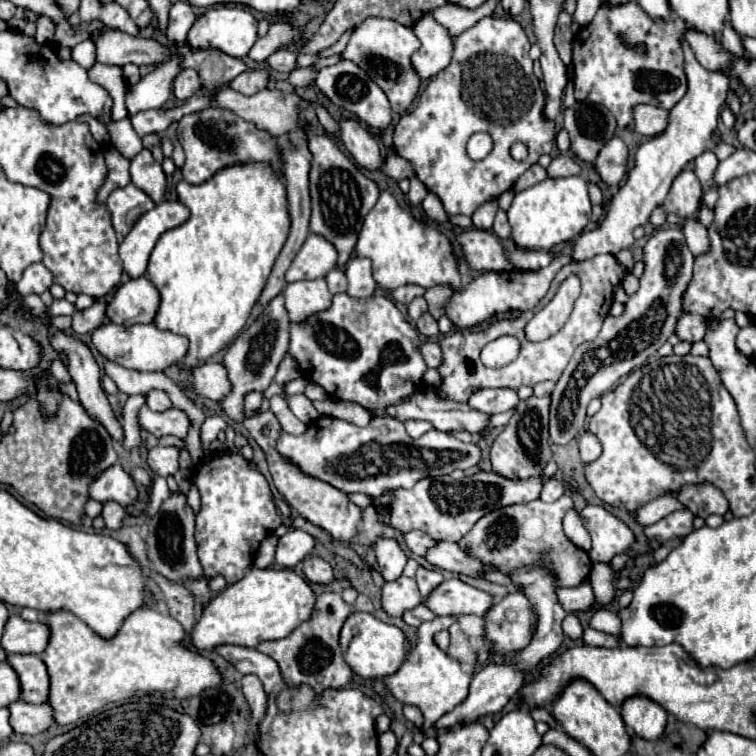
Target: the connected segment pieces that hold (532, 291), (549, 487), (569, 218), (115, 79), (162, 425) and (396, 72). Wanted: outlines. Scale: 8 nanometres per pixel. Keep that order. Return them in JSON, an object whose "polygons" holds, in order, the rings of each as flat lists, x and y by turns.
{"polygons":[[[560,253,554,257,554,261,548,267,538,271,512,269,512,271,500,271,500,273,482,273,470,283,464,283,460,291,454,291,450,303,446,305,446,315,458,329,466,329,486,321,494,313,504,313,510,309,520,309,520,311,534,309,540,303,540,299,548,293,550,283,554,275,558,273,558,269,564,267,566,263,570,263,570,257]],[[554,479,554,481,548,481,548,483,544,485,540,499,542,499,542,501,556,501,556,499,562,497,564,493,566,493,566,489,562,487,562,483]],[[582,177,544,179,524,191,518,191,512,207,508,209,512,239,522,249,550,249,558,243,574,239,586,229,590,215,592,203,588,197,588,185]],[[96,63,92,69,88,69,88,75,90,75,90,79,92,79,94,83,102,85,102,87,108,89,108,93,112,95,112,99,114,99,112,119,114,119,114,121,120,121,120,119,128,117,128,111,126,111,126,107,124,107,124,97,126,97,128,85,126,85,126,81,124,81,122,67]],[[144,405,140,409,140,427,150,431,156,437,174,435,174,437,186,439,188,431,192,427,192,421,182,409,170,407,166,411,162,411,162,413,154,413,154,411,146,409,146,405]],[[366,17,358,27,354,27,346,49,340,55,342,55,342,59,348,59,348,61,360,65,360,69,364,69,370,75,370,79,376,85,380,85,380,89,388,95,392,111,402,115,408,111,408,107,414,101,418,87,420,87,420,79,410,65,410,55,418,49,418,45,420,45,420,41,410,27,406,27,398,21,392,21,392,19]]]}

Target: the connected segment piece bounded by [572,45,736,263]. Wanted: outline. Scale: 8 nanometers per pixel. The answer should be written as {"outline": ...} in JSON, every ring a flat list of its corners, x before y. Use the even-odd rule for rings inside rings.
{"outline":[[682,45,682,49,684,49,684,59,686,59,684,69,686,69,686,77,688,77,688,93,670,111,668,125,666,125,664,133,652,137,650,141,646,141,638,147,638,151,634,155,634,167,630,169,626,183,612,197,608,211,606,211,606,217,594,229,584,231,574,241,572,261,578,263,578,261,586,261,598,253,618,253,622,249,632,247,636,241,632,231,638,225,644,225,648,221,654,207,662,205,674,177,698,153,702,153,706,149,714,149,714,153,718,153,718,159,726,159,736,151,734,145,726,145,726,143,714,145,710,141,710,137,716,129,716,123,718,123,720,107,728,95,730,77,726,77,724,73,706,73,706,69,702,69,702,65,698,65,694,53,690,53,690,47]]}

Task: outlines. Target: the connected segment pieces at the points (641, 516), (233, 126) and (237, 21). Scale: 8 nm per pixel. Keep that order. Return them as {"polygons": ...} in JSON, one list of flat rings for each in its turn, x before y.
{"polygons":[[[668,493,668,495,662,495,660,499,654,499,648,505,640,507,634,513,634,519,640,525,652,525,652,523,660,521,662,517,670,515,672,511,682,511,682,509,686,509,686,507,680,503,680,499,676,495,672,495,672,493]],[[204,109,198,113,190,113,178,121,178,139,186,153,186,163,182,167,182,175,188,183,198,185,210,179,218,169,232,165,232,163,246,163,246,161,268,161,280,173,282,161,274,139,266,133,256,129,252,123,242,121,238,115,224,111,224,109]],[[220,5,208,9,204,15,200,15,194,23,194,27,188,33,186,43,200,49,200,47,216,47,232,57,246,57,252,45,258,39,258,19,244,7,244,5]]]}

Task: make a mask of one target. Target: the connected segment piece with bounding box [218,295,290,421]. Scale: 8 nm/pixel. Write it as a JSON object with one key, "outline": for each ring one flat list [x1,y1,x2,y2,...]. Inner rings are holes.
{"outline":[[278,295,278,297,274,297,274,301,270,301,270,305,264,307,260,317,250,327,246,327,236,337,236,341,226,349,222,365,228,371,228,379,232,383,232,389,218,403,220,409,226,413,226,417,230,417,234,421,242,421,244,419,244,397,246,397,246,393,264,391,272,383,276,369,278,369,278,363,286,355,286,345,290,339,288,327,290,327,290,319,288,319,288,313,284,309,282,295]]}

